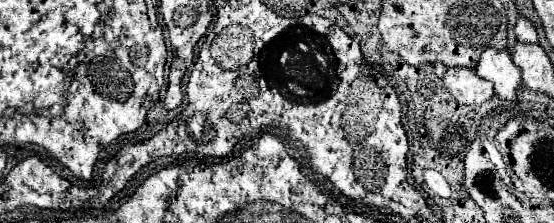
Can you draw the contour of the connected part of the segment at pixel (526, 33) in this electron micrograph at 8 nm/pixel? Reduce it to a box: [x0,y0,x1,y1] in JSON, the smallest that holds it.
[515,16,537,44]

